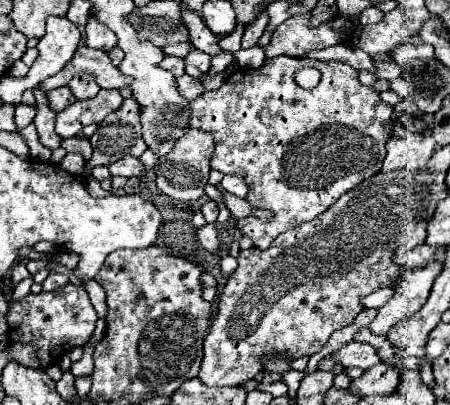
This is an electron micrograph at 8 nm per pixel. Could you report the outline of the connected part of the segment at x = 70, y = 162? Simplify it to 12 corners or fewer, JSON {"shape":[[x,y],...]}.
{"shape":[[65,154],[59,166],[79,174],[85,166],[81,154]]}

